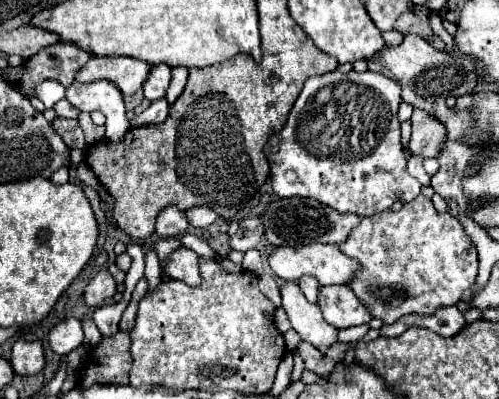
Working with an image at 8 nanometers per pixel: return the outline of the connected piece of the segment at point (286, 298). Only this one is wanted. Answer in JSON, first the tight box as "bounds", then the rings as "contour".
{"bounds":[280,281,338,353],"contour":[[[286,281],[280,287],[282,295],[282,307],[290,317],[292,329],[302,337],[302,341],[312,343],[316,349],[326,353],[338,339],[336,339],[336,329],[326,323],[322,317],[322,311],[316,303],[310,303],[304,299],[298,283]]]}

